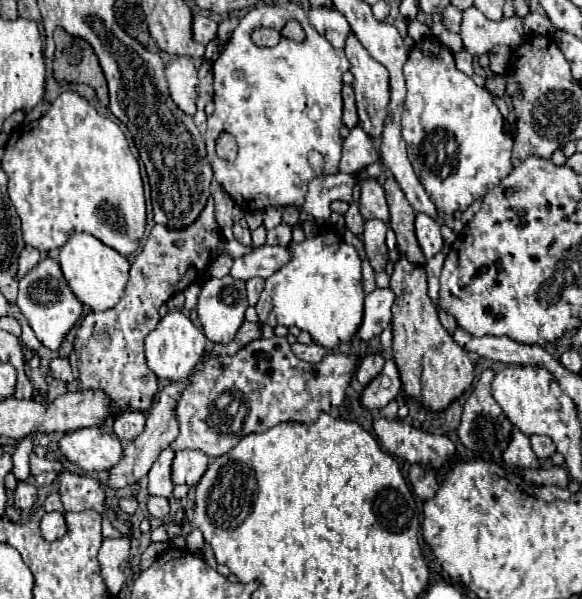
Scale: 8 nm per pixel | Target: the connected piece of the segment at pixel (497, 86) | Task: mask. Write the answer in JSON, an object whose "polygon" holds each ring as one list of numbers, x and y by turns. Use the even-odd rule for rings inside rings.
{"polygon":[[489,76,489,78,485,80,485,84,487,84,487,88,489,88,491,92,495,92,495,94,501,96,501,98,505,98,505,82,503,82,503,78]]}

